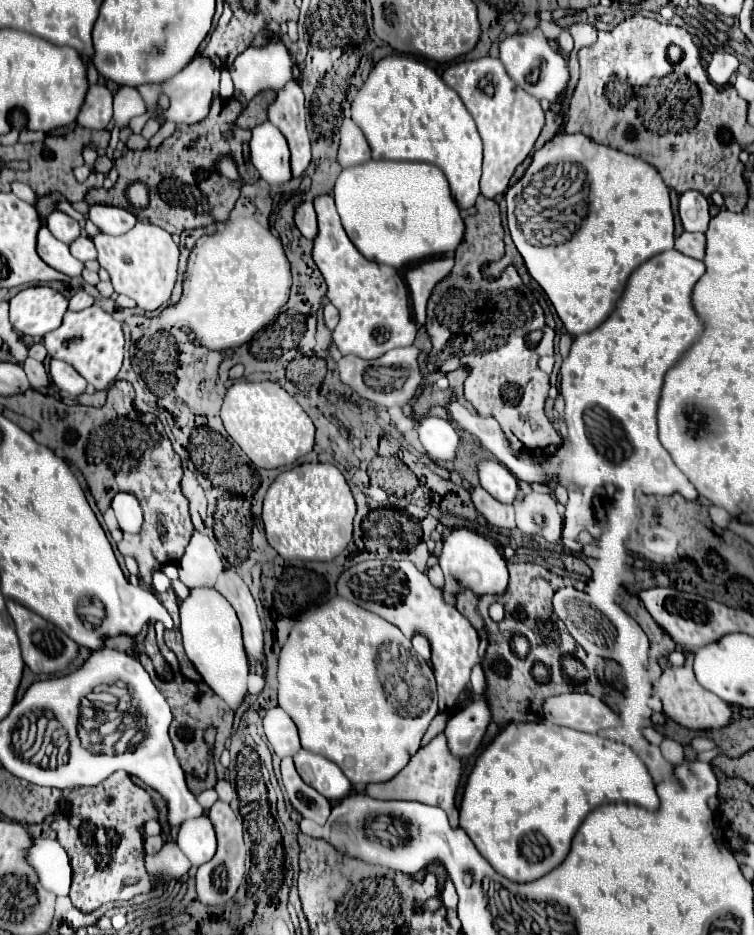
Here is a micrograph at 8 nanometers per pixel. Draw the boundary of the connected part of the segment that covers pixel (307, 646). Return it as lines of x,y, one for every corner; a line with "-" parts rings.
337,596
321,606
307,610
293,626
287,644
279,656
279,706
293,718
299,728
301,746
309,752
321,754
333,760
351,784
369,784
369,782
385,782
391,780
397,772
401,772
409,758
419,750
421,740
437,714
437,696
433,696
433,704
421,712
421,716
397,716
385,694
381,692
381,682
377,680
375,658
385,640
397,640
397,644
409,648
409,642
401,634
401,630
381,616

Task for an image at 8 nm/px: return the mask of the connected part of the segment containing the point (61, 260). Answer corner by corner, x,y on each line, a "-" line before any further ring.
45,226
39,230
39,236
37,236
37,252
51,268
55,268
67,276
81,276
81,272
85,268
85,264
81,264
77,258
73,258
73,254
69,252
69,246
59,242

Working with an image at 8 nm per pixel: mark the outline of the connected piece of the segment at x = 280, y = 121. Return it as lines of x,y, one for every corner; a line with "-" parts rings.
289,82
269,106
269,122
273,122
289,142
293,176
301,176
311,164
309,134
305,128
305,106
299,84

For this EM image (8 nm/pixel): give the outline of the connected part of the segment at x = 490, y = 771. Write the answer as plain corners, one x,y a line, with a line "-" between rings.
521,722
509,724
477,758
463,790
459,824
497,874
527,884
557,868
569,854
573,836
585,816
609,802
629,802
651,812
661,804
645,762
627,744
545,722

